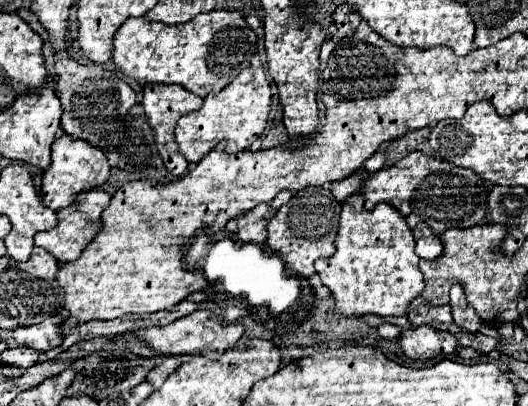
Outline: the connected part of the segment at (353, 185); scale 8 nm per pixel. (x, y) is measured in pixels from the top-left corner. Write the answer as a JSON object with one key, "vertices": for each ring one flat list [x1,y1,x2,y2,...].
{"vertices":[[363,173,351,175,351,177,347,177,347,179,339,181,339,183,331,183,331,193,339,203,343,203,351,193,361,189,361,181,363,181]]}

